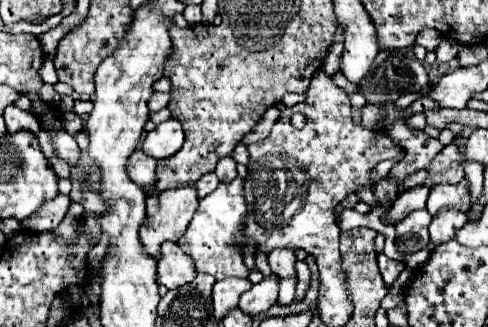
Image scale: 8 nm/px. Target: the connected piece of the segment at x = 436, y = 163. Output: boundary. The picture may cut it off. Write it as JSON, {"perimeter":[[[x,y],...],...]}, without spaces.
{"perimeter":[[[451,142],[449,146],[445,146],[441,150],[441,154],[437,154],[425,170],[429,172],[429,178],[423,182],[423,186],[427,186],[427,188],[441,184],[441,182],[451,182],[451,184],[461,182],[465,172],[463,172],[463,166],[461,166],[457,142]]]}

